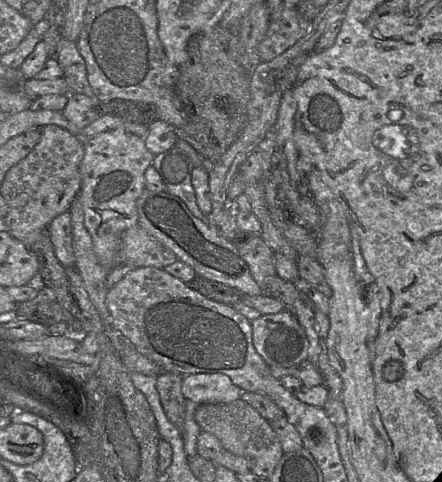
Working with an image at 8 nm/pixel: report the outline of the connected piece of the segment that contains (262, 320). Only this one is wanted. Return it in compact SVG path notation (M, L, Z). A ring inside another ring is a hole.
M293 312L261 315L251 323L254 348L267 365L289 368L308 359L309 342Z

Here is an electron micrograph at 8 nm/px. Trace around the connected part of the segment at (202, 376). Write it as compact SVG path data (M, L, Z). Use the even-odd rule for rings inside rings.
M197 373L184 376L182 394L197 404L227 404L239 399L243 390L222 373Z

